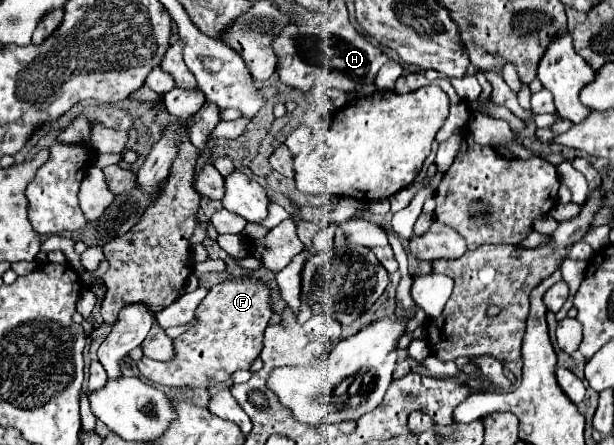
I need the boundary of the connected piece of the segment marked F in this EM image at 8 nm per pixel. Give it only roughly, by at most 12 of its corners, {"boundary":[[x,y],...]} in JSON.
{"boundary":[[268,287],[208,291],[176,355],[138,361],[146,379],[210,387],[248,369],[272,317]]}

